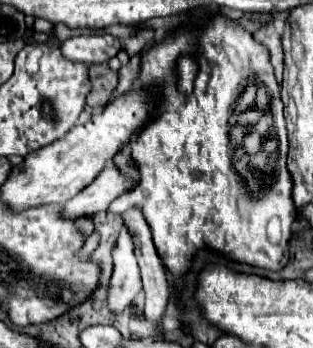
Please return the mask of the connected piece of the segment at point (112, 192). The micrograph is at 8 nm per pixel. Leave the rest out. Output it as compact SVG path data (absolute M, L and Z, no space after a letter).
M107 165L97 181L89 185L89 189L83 189L83 193L73 197L73 201L65 203L65 215L77 219L79 215L95 215L99 211L107 211L113 199L135 187L137 183L133 177L121 173L115 165Z

